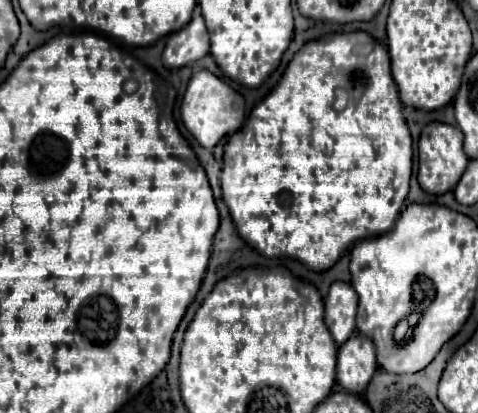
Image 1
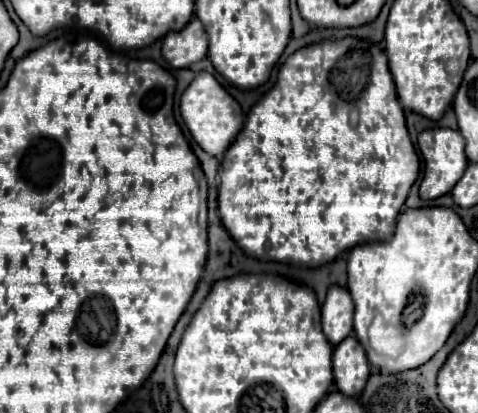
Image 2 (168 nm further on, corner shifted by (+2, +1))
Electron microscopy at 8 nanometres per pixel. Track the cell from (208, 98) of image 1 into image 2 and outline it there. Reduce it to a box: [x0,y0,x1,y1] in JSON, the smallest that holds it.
[181,72,243,156]

